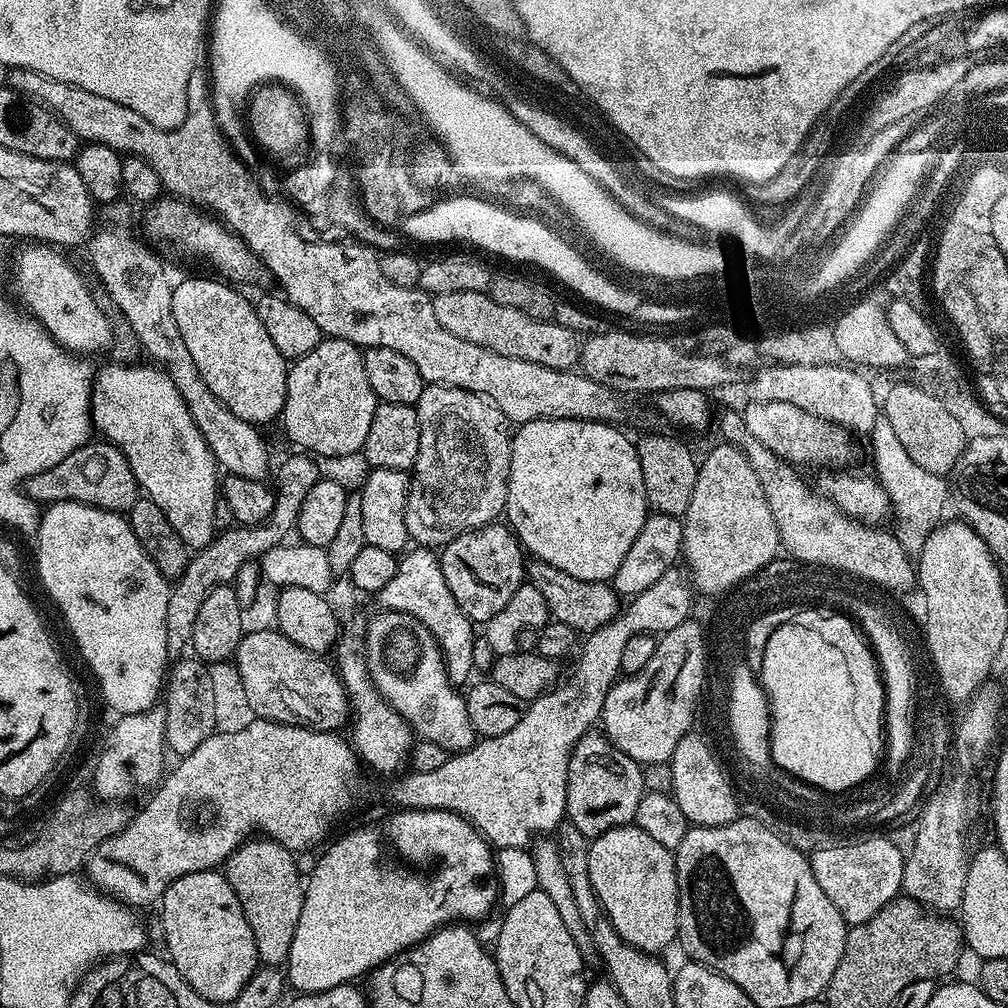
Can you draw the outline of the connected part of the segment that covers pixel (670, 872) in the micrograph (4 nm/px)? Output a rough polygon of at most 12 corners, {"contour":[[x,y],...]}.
{"contour":[[635,826],[588,845],[590,886],[630,946],[677,939],[673,849]]}

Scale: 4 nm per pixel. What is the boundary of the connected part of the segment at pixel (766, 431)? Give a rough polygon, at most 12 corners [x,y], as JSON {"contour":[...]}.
{"contour":[[752,402],[750,433],[793,465],[840,464],[853,437],[790,402]]}

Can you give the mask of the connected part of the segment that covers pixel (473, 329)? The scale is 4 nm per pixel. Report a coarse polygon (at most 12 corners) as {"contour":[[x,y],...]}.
{"contour":[[488,292],[442,294],[434,314],[474,346],[577,367],[576,333]]}

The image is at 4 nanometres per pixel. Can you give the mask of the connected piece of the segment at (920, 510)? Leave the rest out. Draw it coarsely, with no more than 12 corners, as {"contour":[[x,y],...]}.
{"contour":[[883,412],[868,433],[894,535],[910,555],[943,519],[949,485],[910,458]]}

